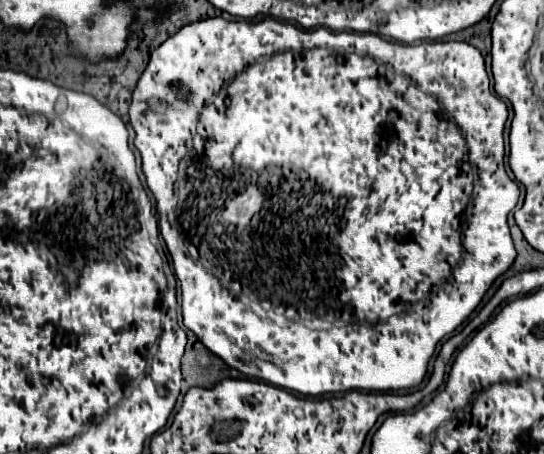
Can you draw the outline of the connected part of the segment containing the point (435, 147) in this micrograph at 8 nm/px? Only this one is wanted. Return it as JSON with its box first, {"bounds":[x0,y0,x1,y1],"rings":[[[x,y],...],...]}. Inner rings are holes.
{"bounds":[129,17,519,396],"rings":[[[211,17],[183,26],[153,50],[151,60],[133,90],[129,116],[137,134],[135,148],[141,152],[147,186],[157,200],[159,232],[165,238],[177,280],[181,282],[183,324],[213,354],[223,358],[225,364],[253,380],[261,380],[305,396],[325,396],[351,390],[387,392],[415,388],[427,374],[427,364],[435,354],[437,342],[455,332],[471,316],[491,284],[509,270],[517,256],[511,234],[503,232],[503,224],[507,226],[507,214],[515,208],[515,192],[519,200],[519,186],[515,190],[515,182],[507,176],[503,166],[503,128],[507,122],[507,106],[491,92],[481,52],[467,42],[401,44],[383,40],[377,34],[329,32],[325,28],[299,30],[295,24],[275,18],[261,18],[251,22]],[[491,192],[505,192],[505,198],[513,198],[505,202],[509,204],[505,206],[505,220],[501,214],[503,210],[495,206],[495,200],[487,200]],[[249,304],[259,304],[263,310],[273,310],[287,320],[307,320],[311,318],[313,310],[315,314],[323,314],[323,318],[333,314],[333,320],[337,320],[341,318],[343,310],[351,310],[351,316],[357,322],[335,326],[335,330],[327,332],[307,332],[307,328],[279,328],[269,318],[259,318]]]}

